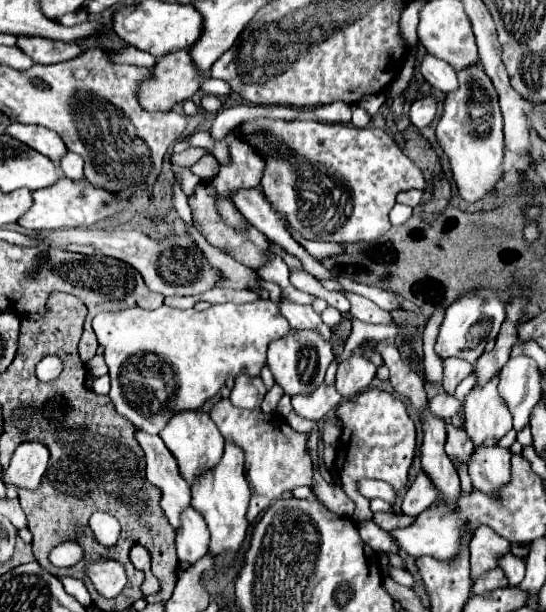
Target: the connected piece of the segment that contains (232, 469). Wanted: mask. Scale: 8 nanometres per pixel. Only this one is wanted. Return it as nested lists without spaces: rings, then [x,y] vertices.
[[[226,443],[222,461],[206,477],[202,477],[202,481],[196,481],[192,485],[192,507],[198,509],[206,519],[210,531],[210,555],[222,559],[222,565],[228,569],[236,563],[236,553],[226,549],[240,549],[246,539],[246,531],[250,527],[250,523],[244,517],[248,509],[248,501],[250,501],[250,487],[244,477],[242,451]]]

